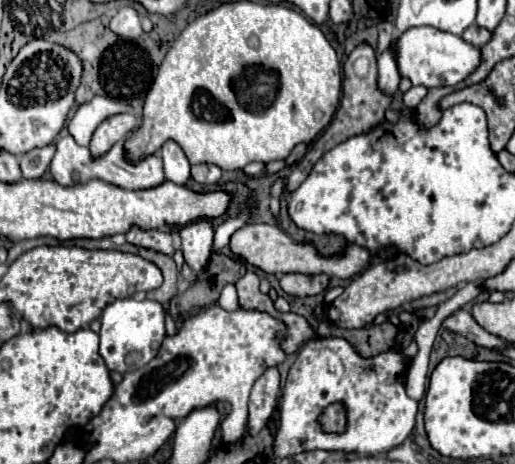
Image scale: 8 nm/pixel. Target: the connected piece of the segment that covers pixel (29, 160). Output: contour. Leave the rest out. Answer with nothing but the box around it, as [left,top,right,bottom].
[20,144,56,180]

